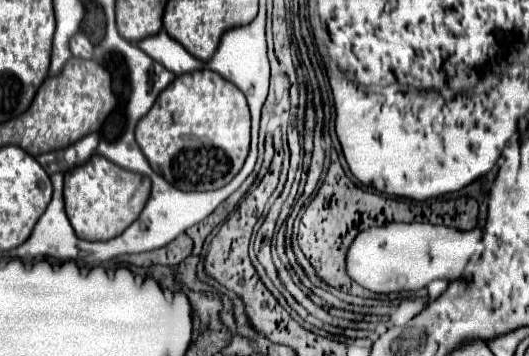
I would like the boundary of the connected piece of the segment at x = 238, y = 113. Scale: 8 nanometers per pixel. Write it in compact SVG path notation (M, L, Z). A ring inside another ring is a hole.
M197 70L177 76L157 98L155 106L139 120L135 130L137 144L141 146L151 168L161 174L169 184L179 190L217 190L223 188L241 170L251 144L251 116L247 100L239 88L221 78L213 70Z

